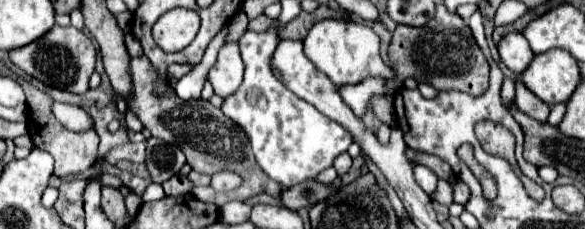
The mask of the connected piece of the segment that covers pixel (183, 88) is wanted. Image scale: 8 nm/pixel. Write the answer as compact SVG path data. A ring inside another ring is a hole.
M222 27L218 31L218 35L210 41L210 45L208 45L202 61L188 75L184 75L180 81L176 81L174 89L176 89L176 93L178 93L180 99L184 99L184 101L196 101L196 99L200 99L204 77L206 77L208 69L214 65L220 47L226 43L226 33L228 33L228 27Z

